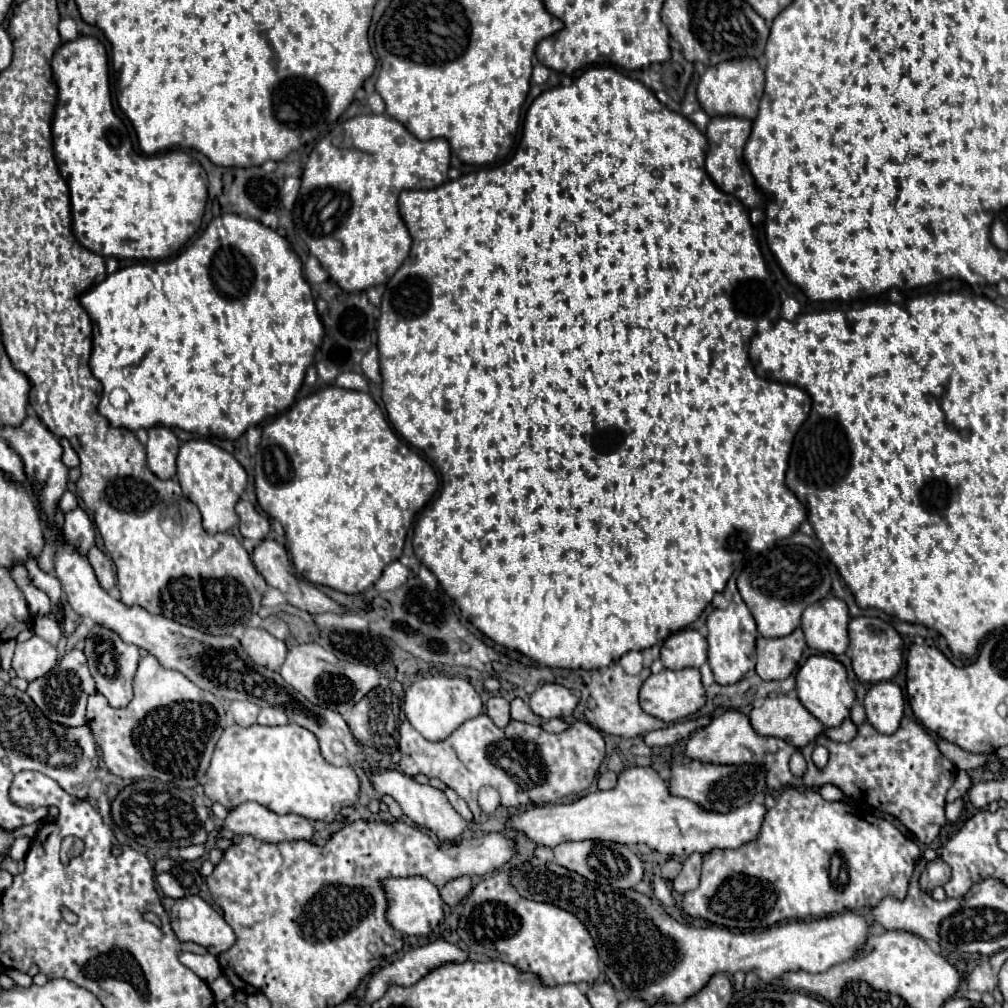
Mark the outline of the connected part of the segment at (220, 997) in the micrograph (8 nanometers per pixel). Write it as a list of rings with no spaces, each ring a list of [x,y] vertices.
[[[219,976],[217,980],[213,980],[211,984],[209,984],[209,988],[213,990],[213,994],[215,994],[215,1000],[217,1002],[223,1002],[223,1000],[227,1000],[227,998],[231,998],[233,996],[233,986],[229,984],[229,980],[225,978],[225,976]]]

